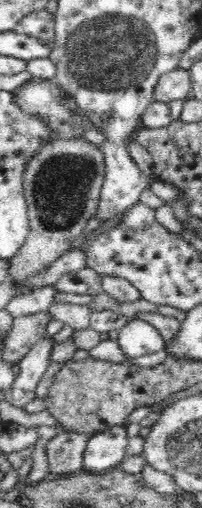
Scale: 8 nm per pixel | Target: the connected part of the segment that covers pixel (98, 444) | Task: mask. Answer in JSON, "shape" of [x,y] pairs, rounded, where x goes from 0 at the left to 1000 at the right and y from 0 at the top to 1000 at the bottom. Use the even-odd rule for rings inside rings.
{"shape":[[[554,839],[480,848],[436,862],[411,896],[416,925],[495,931],[579,921],[624,898],[634,850],[614,839]]]}

